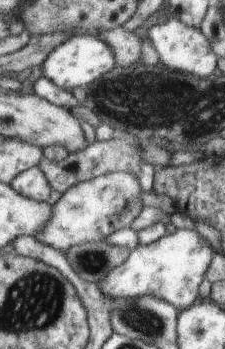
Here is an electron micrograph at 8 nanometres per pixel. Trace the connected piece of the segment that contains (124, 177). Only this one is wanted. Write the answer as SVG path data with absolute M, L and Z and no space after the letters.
M112 171L90 181L77 183L63 194L56 195L52 221L48 221L44 233L38 233L35 238L63 252L76 245L108 239L112 233L129 228L130 223L140 215L144 209L140 199L142 191L140 179L134 173L124 171Z

